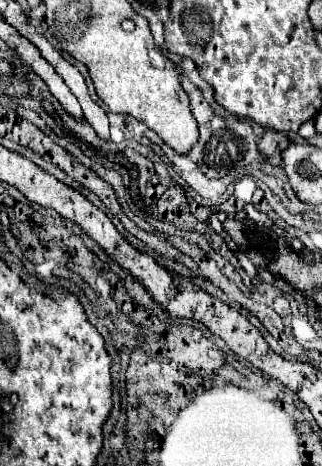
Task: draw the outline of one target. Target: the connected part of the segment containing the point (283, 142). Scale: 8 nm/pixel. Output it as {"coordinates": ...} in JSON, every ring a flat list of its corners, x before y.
{"coordinates":[[266,131,264,135,262,135,262,139,258,141,258,151,266,157,266,161,270,163,270,165,280,165,282,161,280,161,280,153,282,153,282,149,286,149,290,145,290,139,288,137,282,137,282,135,278,135,278,133,270,133,270,131]]}

